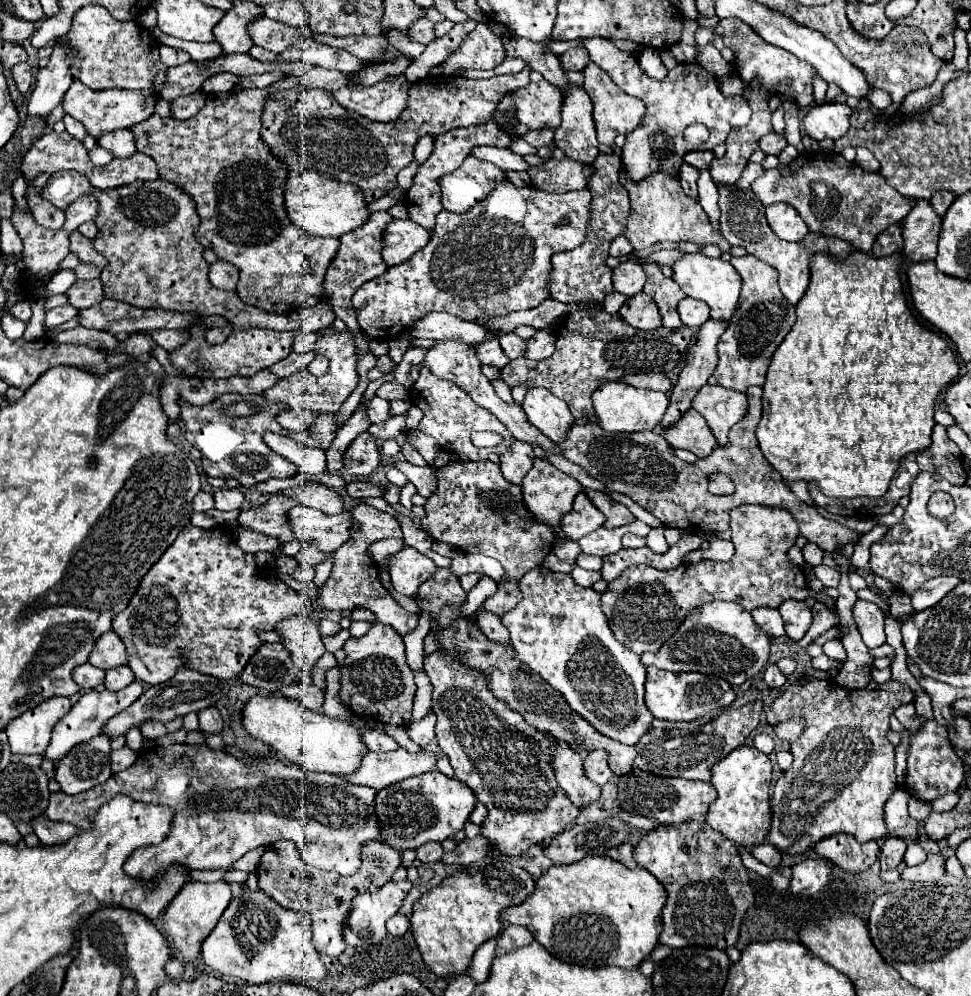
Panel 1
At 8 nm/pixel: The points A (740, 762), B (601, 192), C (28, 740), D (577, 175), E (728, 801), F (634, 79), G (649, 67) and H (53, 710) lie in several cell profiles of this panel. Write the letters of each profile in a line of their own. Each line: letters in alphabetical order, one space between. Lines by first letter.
A E
B
C H
D
F
G

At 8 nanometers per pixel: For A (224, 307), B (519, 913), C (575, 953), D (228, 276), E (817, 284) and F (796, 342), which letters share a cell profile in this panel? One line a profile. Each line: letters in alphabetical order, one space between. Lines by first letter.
A
B C
D
E F

